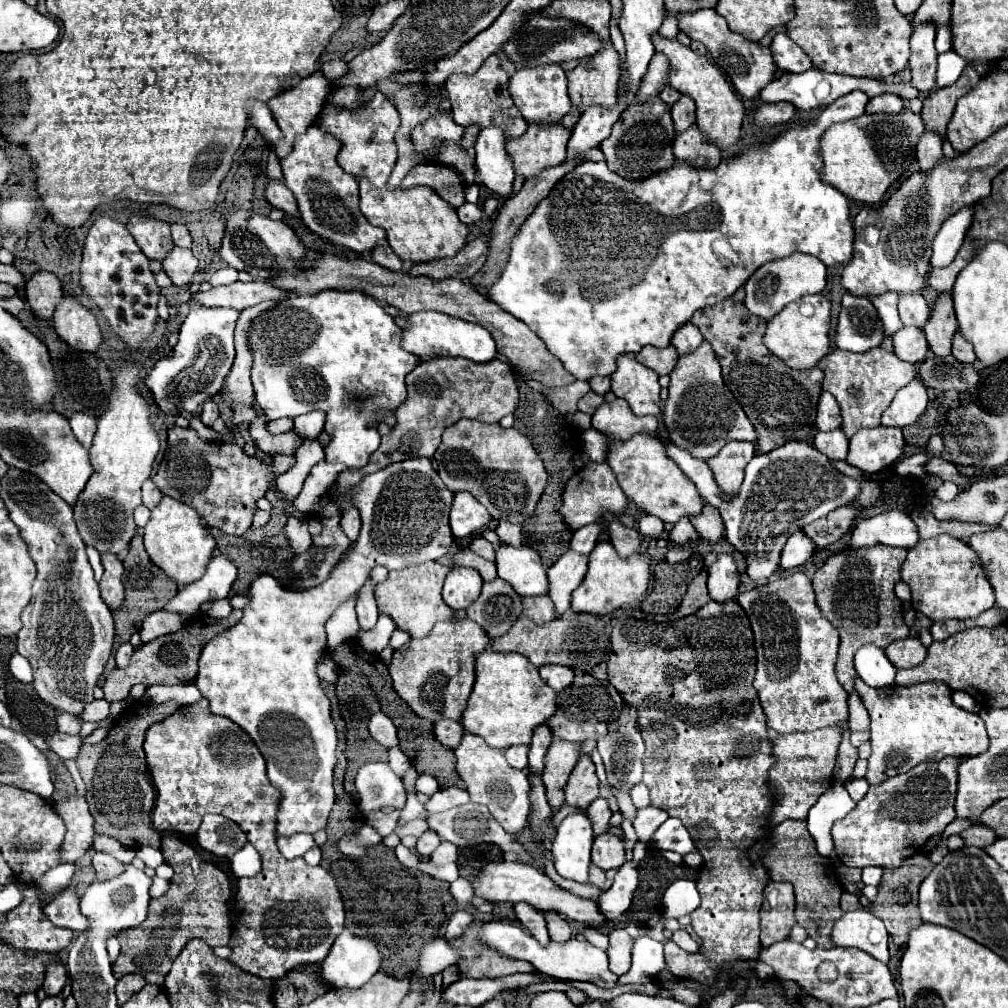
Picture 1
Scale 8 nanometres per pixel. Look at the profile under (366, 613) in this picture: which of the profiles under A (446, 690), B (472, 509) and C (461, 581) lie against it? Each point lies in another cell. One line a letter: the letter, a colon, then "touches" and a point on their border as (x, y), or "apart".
A: apart
B: apart
C: apart

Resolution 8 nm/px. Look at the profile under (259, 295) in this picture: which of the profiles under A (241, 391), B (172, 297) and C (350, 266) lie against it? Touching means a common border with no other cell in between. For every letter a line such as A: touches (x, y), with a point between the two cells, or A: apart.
A: touches (260, 302)
B: touches (194, 293)
C: touches (279, 287)

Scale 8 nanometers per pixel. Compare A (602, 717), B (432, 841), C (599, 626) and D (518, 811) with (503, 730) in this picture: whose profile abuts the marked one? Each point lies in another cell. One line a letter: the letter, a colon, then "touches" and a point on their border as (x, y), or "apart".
A: touches (555, 709)
B: apart
C: touches (518, 653)
D: touches (484, 740)

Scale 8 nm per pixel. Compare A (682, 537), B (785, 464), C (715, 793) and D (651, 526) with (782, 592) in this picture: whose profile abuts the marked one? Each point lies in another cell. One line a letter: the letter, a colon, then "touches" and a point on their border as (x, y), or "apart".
A: apart
B: touches (763, 583)
C: touches (755, 661)
D: apart

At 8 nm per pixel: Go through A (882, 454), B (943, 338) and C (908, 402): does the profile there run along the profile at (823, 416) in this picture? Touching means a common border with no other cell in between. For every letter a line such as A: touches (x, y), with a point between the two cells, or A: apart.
A: apart
B: apart
C: apart

